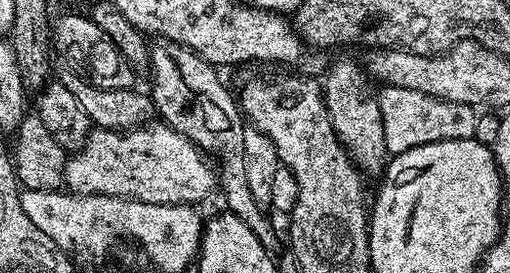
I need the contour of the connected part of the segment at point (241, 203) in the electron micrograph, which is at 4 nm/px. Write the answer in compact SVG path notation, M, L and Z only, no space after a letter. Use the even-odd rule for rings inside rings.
M160 43L156 53L150 57L151 68L156 68L152 73L152 89L150 96L152 108L158 114L159 120L165 121L174 131L186 135L186 139L195 141L205 154L220 157L220 169L218 165L218 183L228 195L227 212L233 213L264 245L266 252L273 255L281 252L280 237L272 227L266 226L265 219L260 215L261 208L256 200L250 195L250 185L246 183L246 163L244 162L244 134L246 121L242 116L239 104L232 103L228 109L228 126L224 129L224 117L216 104L224 97L224 85L208 73L204 81L196 81L200 73L202 62L191 49L185 45ZM245 125L245 126L244 126Z

